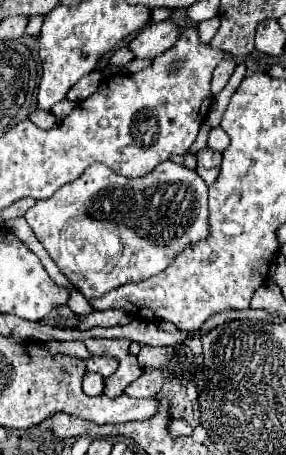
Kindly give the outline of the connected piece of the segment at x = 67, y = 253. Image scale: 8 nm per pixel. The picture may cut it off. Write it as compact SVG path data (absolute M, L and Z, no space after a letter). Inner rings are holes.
M170 160L136 180L114 174L104 164L92 164L78 180L62 186L52 198L38 200L24 218L64 276L86 298L98 298L126 282L140 282L162 272L184 246L208 236L208 186L194 170ZM88 208L102 208L102 220L92 218Z

